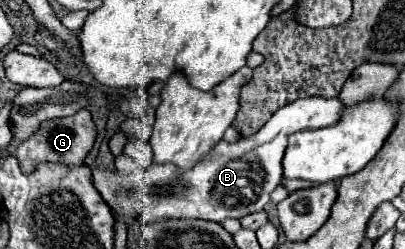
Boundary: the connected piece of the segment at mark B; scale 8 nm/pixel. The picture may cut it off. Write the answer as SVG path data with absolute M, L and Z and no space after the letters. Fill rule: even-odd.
M336 97L298 99L282 107L266 127L256 131L252 137L242 137L238 143L220 141L202 163L182 175L178 175L170 165L150 165L148 169L130 175L120 175L118 171L106 171L94 165L94 185L114 213L134 215L140 223L156 223L162 219L240 219L242 215L262 211L270 201L270 193L282 179L282 155L288 135L338 123L342 107L344 105L338 103Z

